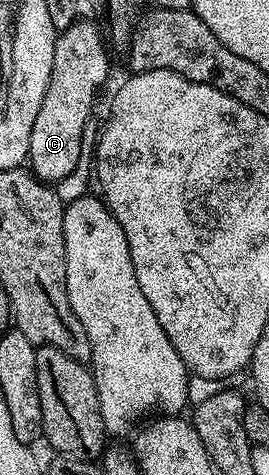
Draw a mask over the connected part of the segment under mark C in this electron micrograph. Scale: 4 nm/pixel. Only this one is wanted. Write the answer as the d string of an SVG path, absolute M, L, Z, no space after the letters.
M77 19L57 35L50 86L46 86L42 106L38 106L38 118L34 118L34 130L30 130L27 163L38 179L64 180L79 166L84 152L84 131L88 128L96 95L108 80L108 52L105 33L101 25L99 28L92 20Z

